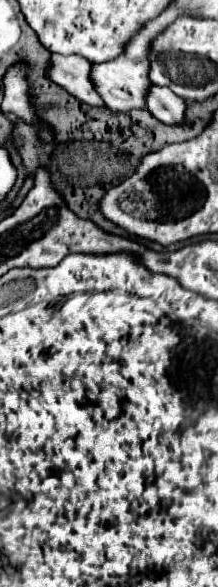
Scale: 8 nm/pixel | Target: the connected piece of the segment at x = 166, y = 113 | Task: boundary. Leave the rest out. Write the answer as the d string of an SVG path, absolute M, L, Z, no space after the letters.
M152 85L148 87L146 109L166 125L178 125L184 121L184 101L174 95L168 87Z

